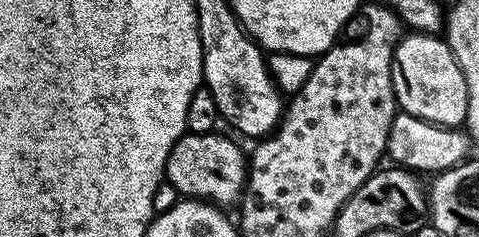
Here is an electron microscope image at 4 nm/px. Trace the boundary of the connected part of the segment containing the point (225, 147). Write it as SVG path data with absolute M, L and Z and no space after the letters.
M185 132L168 155L165 180L186 199L209 201L219 207L227 207L241 198L248 176L248 157L230 137L221 137L221 132Z

